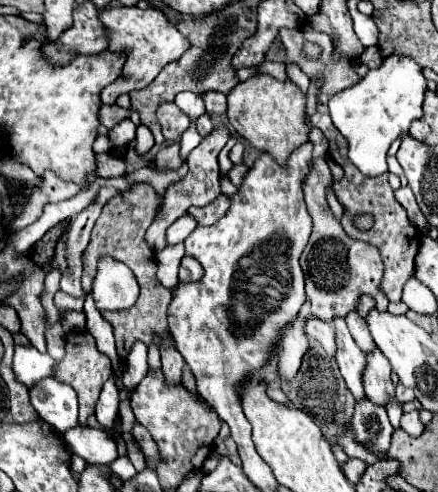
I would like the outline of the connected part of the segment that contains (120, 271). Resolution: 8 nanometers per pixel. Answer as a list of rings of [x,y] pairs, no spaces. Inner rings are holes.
[[[103,257],[93,283],[95,307],[99,311],[121,311],[131,307],[137,295],[139,285],[133,271],[111,257]]]

